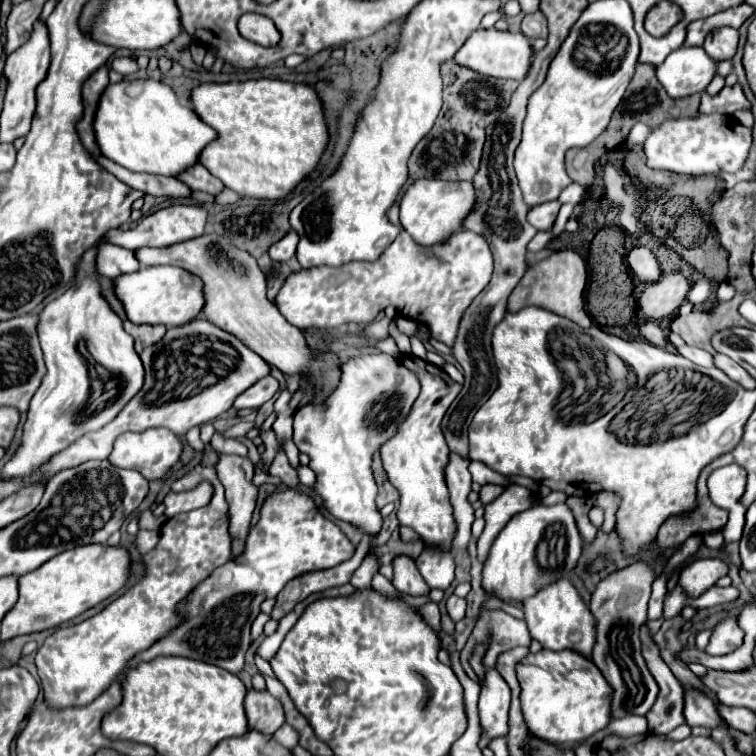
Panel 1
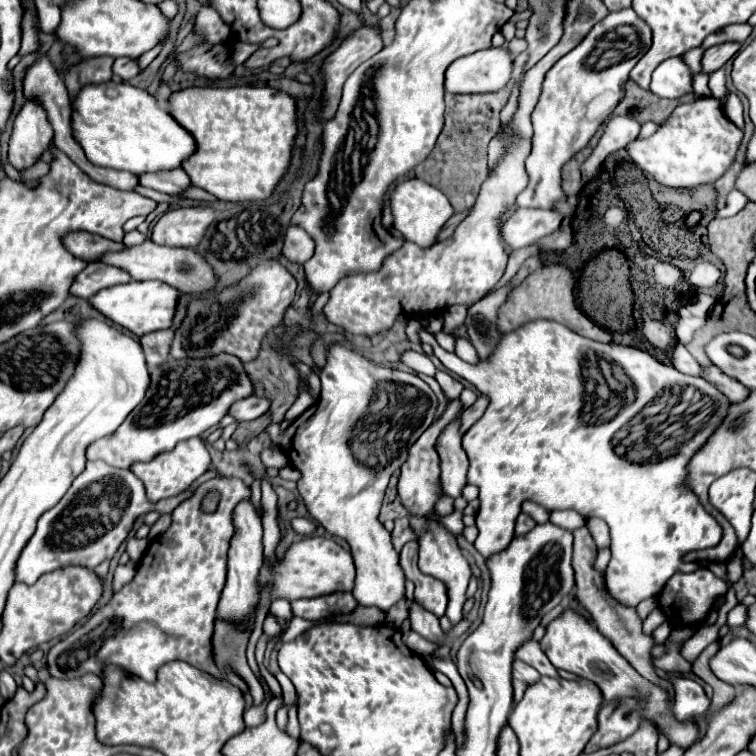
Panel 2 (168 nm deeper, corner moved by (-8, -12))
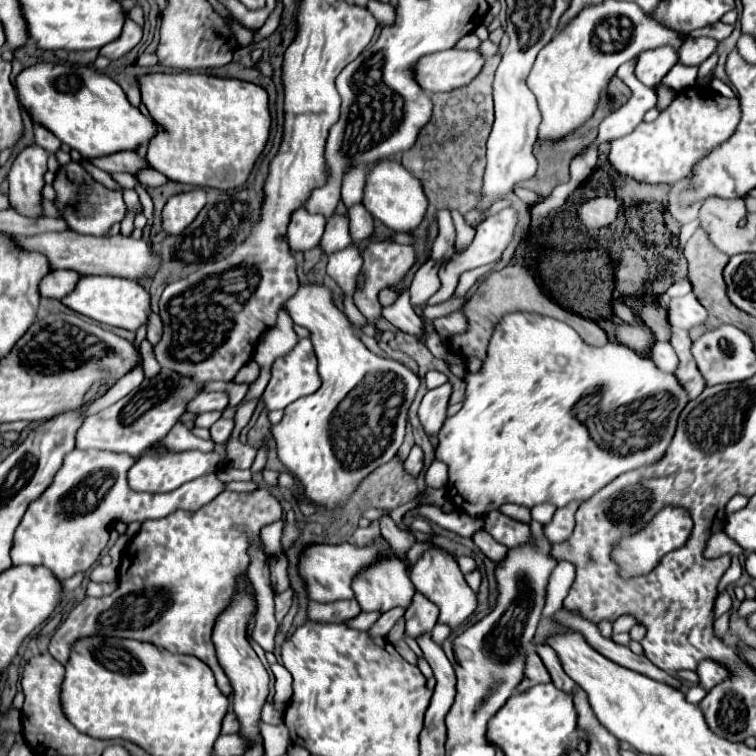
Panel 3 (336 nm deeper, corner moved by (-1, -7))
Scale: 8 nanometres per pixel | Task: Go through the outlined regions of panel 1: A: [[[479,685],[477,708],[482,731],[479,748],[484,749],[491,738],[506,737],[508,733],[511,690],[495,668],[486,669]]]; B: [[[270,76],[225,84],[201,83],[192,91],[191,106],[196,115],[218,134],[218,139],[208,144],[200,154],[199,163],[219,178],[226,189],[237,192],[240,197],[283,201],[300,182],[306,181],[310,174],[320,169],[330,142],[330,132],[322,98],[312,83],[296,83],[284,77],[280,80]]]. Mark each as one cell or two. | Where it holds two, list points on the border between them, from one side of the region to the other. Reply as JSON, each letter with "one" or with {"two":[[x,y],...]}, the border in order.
{"A":"one","B":"one"}

